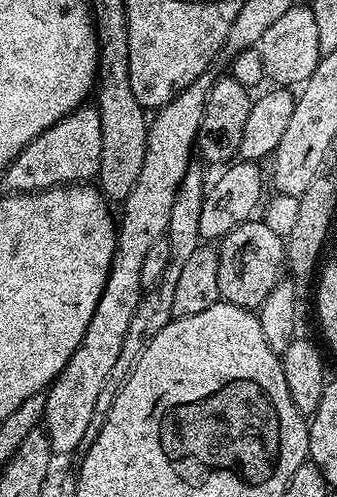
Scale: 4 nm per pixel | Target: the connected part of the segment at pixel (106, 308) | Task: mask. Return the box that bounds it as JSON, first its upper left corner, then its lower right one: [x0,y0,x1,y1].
[42,74,213,453]

